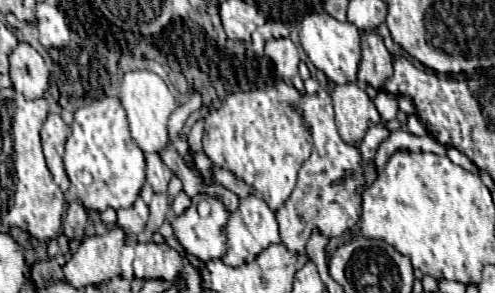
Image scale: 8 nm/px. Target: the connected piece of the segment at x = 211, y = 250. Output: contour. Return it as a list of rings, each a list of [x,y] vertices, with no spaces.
[[[196,199],[192,205],[180,215],[172,219],[174,235],[178,237],[180,245],[196,255],[200,261],[222,259],[228,251],[226,243],[226,223],[228,223],[228,209],[216,199],[210,203],[210,215],[204,219],[196,211]]]

